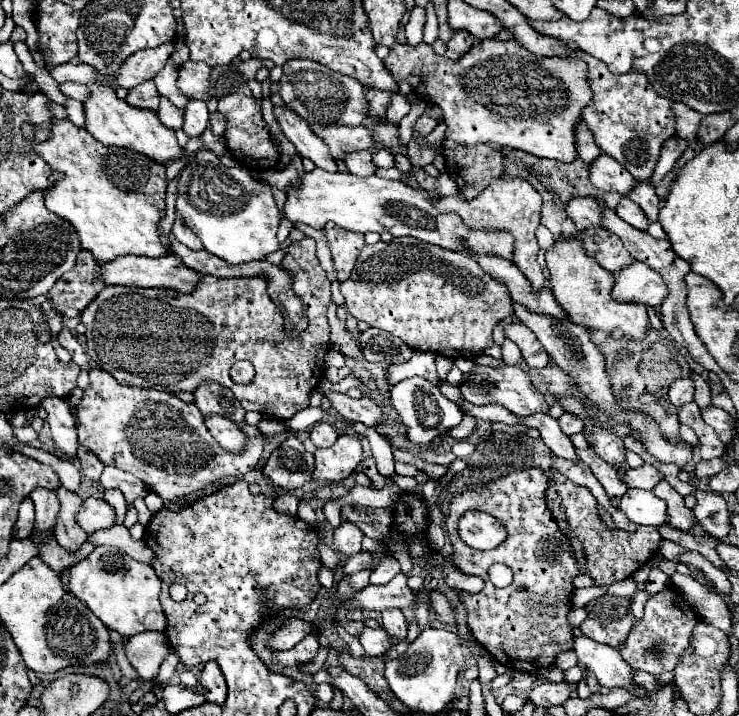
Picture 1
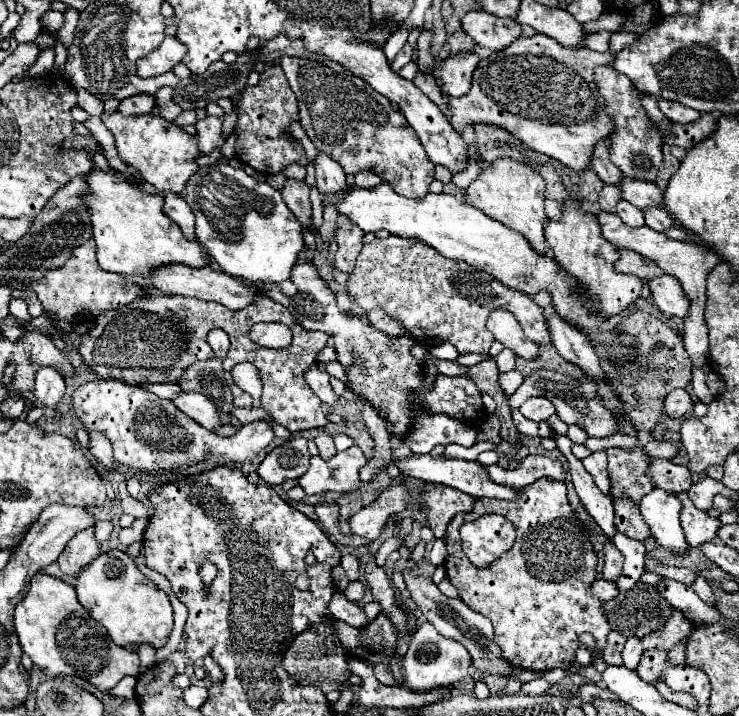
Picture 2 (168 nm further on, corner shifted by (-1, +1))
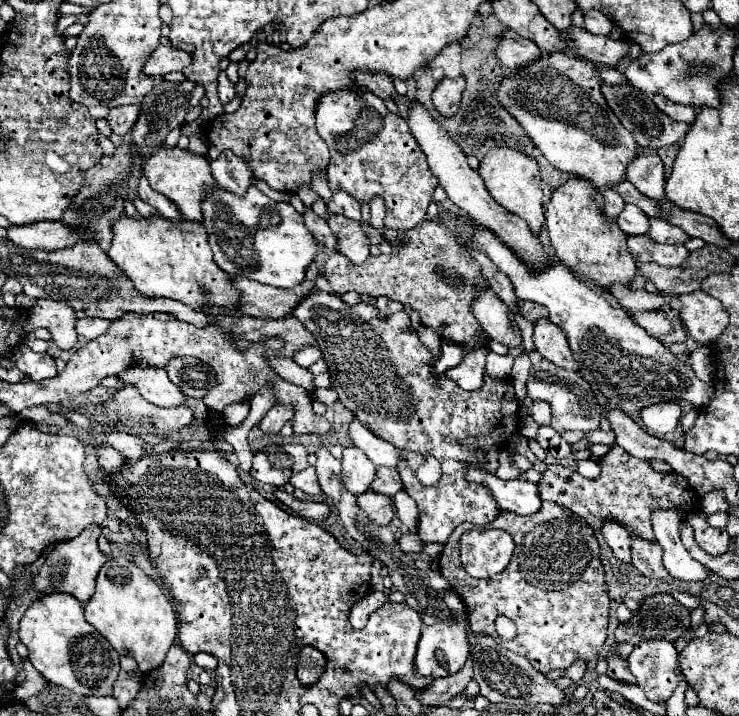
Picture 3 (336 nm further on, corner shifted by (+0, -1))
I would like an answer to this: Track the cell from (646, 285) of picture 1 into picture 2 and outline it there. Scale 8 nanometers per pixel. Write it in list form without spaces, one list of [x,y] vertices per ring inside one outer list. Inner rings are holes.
[[[660,275],[648,281],[650,293],[658,309],[666,315],[676,315],[676,317],[686,317],[688,313],[688,297],[682,291],[680,283],[672,275]]]

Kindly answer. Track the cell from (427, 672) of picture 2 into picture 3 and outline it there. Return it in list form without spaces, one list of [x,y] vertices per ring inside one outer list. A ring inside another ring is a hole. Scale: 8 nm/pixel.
[[[453,590],[446,591],[443,600],[454,613],[453,618],[455,623],[443,621],[443,623],[435,623],[431,627],[423,627],[419,649],[417,649],[417,657],[415,657],[417,673],[423,675],[423,677],[427,677],[427,675],[433,675],[433,677],[453,675],[453,673],[457,673],[465,665],[467,655],[469,655],[469,641],[467,641],[469,629],[467,629],[466,625],[468,618],[467,607],[461,601],[461,597]]]

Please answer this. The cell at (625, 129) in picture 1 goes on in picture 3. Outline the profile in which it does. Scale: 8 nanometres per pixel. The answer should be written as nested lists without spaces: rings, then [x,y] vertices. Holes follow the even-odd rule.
[[[639,153],[637,159],[627,167],[627,179],[647,197],[661,201],[665,199],[665,171],[663,161],[659,155],[643,155]]]

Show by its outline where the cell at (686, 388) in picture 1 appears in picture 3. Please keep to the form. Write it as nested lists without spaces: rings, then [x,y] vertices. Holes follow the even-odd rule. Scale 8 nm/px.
[[[659,403],[641,411],[641,421],[653,435],[667,435],[679,425],[681,405],[677,403]]]

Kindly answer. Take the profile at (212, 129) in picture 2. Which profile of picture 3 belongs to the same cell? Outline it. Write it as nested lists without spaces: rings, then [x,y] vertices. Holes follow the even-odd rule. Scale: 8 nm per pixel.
[[[225,151],[211,163],[211,171],[215,181],[235,193],[235,195],[245,195],[247,187],[253,185],[253,171],[249,169],[249,157],[237,157],[231,151]]]

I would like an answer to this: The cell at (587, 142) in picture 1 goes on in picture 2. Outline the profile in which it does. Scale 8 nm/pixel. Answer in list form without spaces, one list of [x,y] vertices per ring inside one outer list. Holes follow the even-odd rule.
[[[596,143],[590,167],[596,171],[596,175],[598,175],[604,183],[610,183],[610,185],[618,185],[618,183],[622,181],[622,177],[624,177],[622,171],[610,161],[606,143]]]

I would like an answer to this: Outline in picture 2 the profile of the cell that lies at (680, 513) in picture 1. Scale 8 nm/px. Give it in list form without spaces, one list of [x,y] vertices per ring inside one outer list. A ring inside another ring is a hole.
[[[672,493],[672,495],[680,497],[680,501],[682,501],[680,521],[682,521],[682,529],[686,533],[688,545],[698,547],[706,541],[712,541],[716,537],[718,527],[720,527],[720,519],[714,519],[706,511],[696,509],[694,503],[690,501],[688,493]]]

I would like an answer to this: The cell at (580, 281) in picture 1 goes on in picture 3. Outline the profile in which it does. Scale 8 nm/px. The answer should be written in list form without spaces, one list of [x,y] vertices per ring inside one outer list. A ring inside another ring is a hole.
[[[569,179],[559,185],[551,201],[545,205],[545,223],[555,255],[577,273],[579,279],[591,281],[595,287],[605,289],[613,283],[633,283],[635,261],[627,251],[627,235],[619,229],[615,219],[603,215],[603,197],[585,179]]]

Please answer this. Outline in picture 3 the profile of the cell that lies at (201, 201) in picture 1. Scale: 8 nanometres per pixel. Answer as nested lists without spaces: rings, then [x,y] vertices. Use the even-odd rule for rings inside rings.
[[[221,187],[209,191],[203,201],[203,225],[209,233],[215,263],[233,277],[243,275],[263,285],[291,289],[303,283],[305,271],[319,251],[313,233],[303,223],[303,215],[289,203],[271,201],[257,187],[249,187],[243,199]]]

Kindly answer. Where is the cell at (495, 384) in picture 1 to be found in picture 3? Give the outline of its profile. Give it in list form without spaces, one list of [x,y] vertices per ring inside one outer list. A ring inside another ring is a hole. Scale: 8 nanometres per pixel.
[[[535,401],[531,407],[531,417],[537,425],[549,425],[551,423],[551,407],[545,401]]]

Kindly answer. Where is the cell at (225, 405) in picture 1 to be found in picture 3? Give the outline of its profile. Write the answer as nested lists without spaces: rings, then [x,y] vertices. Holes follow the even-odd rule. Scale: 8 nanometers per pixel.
[[[175,357],[165,367],[169,379],[187,395],[187,397],[205,397],[209,389],[217,385],[215,371],[207,363],[195,357]]]

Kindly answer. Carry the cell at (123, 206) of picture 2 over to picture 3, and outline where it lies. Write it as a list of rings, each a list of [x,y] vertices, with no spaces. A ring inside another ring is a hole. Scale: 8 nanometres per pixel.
[[[121,217],[113,227],[113,243],[107,255],[127,273],[135,289],[147,297],[175,299],[193,309],[217,307],[235,311],[239,305],[241,295],[233,287],[231,277],[213,261],[207,231],[197,221],[173,223],[159,217],[143,221]]]

